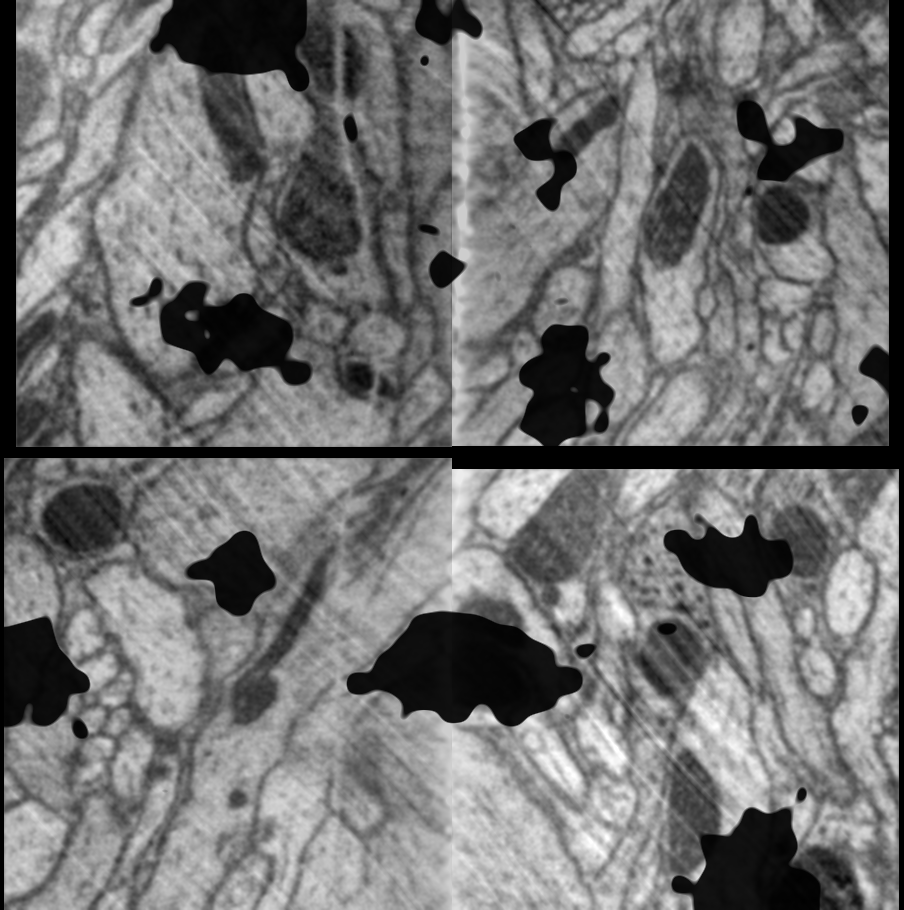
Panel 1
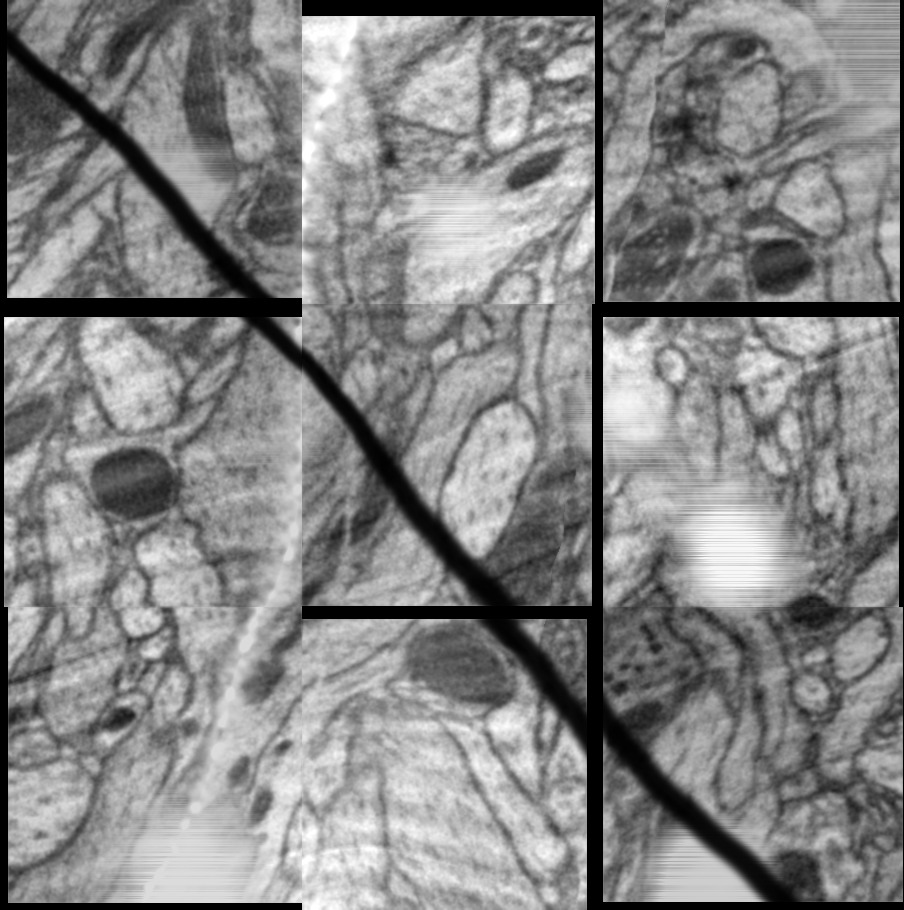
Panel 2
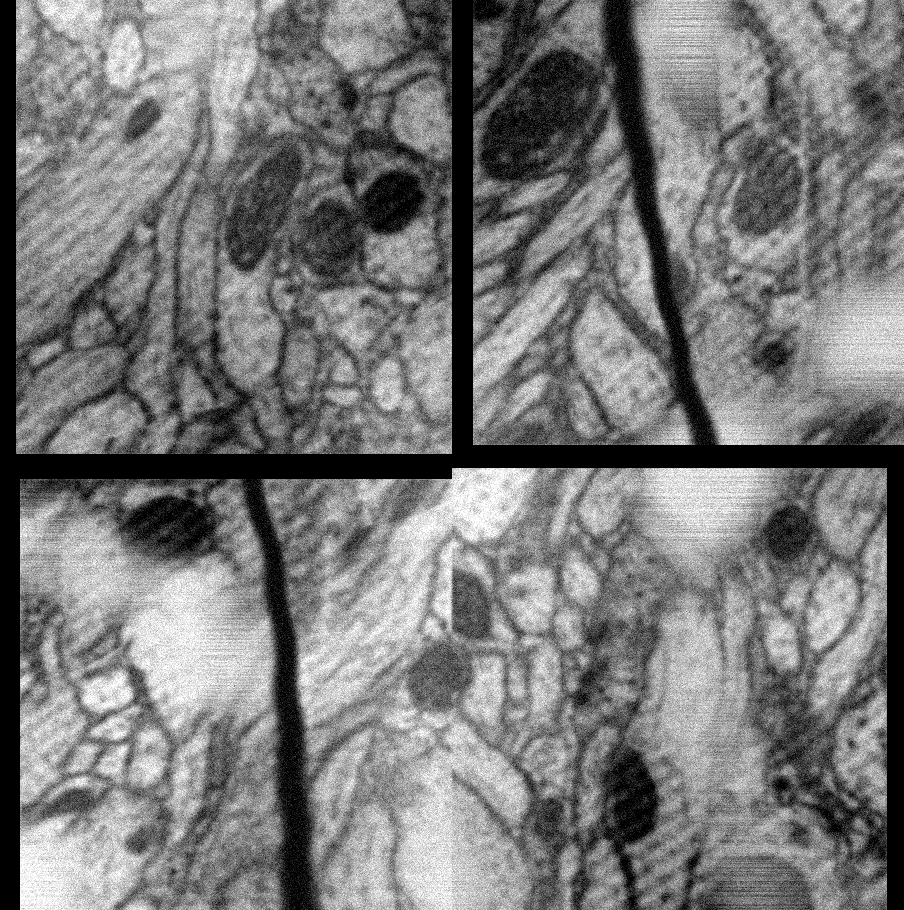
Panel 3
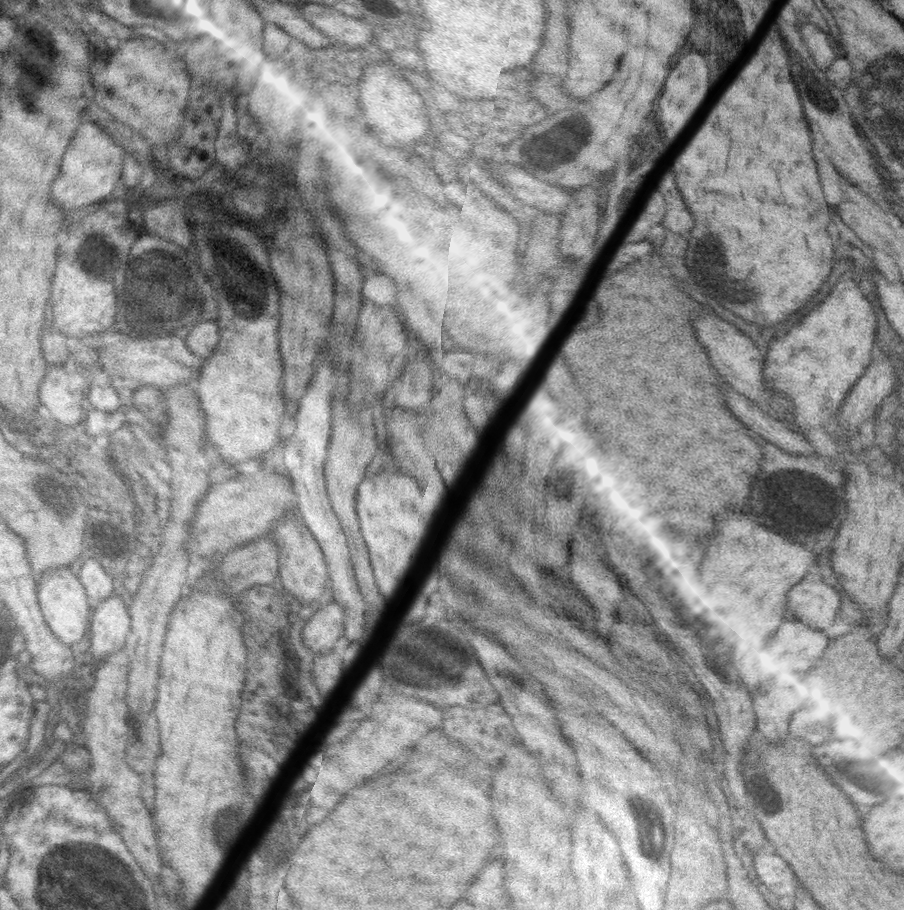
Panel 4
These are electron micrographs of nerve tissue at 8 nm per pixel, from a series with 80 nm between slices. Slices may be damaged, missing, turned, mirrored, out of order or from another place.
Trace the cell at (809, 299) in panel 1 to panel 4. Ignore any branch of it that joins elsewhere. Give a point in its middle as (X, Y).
(130, 363)

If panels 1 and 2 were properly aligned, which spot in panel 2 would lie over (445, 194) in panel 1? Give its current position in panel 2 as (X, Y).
(374, 232)

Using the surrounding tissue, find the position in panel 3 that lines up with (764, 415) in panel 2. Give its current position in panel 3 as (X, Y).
(360, 340)

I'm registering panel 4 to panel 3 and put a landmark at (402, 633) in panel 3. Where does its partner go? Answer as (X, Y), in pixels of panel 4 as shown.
(466, 606)

